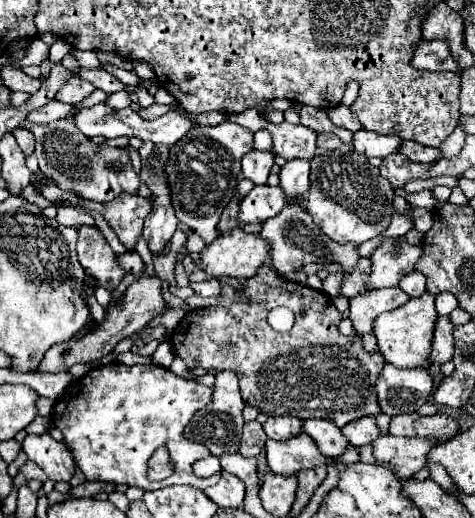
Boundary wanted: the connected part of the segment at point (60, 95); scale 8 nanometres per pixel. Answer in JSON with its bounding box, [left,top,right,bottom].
[56,78,94,104]

